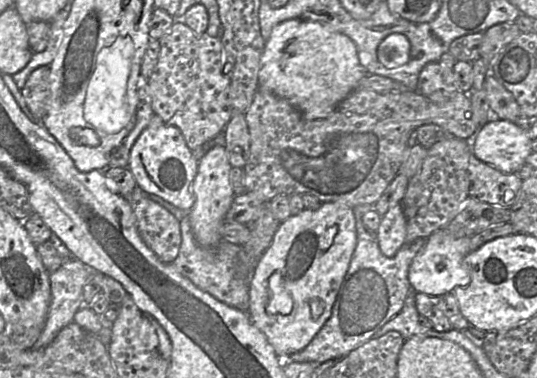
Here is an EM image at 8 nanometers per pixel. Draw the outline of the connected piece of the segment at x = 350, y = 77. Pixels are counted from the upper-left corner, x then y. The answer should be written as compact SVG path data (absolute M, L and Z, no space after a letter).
M288 19L275 25L265 42L258 73L259 88L286 100L308 120L324 119L349 94L359 89L360 80L370 74L360 61L361 52L358 52L355 43L345 34L331 30L317 21Z

